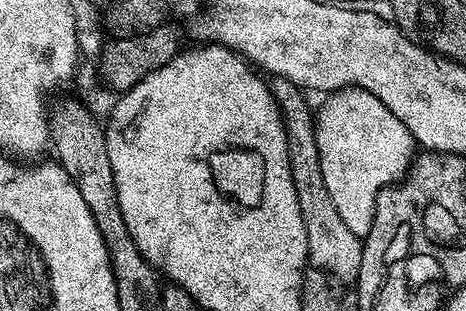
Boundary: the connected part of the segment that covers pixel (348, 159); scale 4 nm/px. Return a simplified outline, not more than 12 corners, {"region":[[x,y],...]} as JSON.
{"region":[[371,92],[316,111],[323,181],[351,232],[415,157],[413,134]]}

